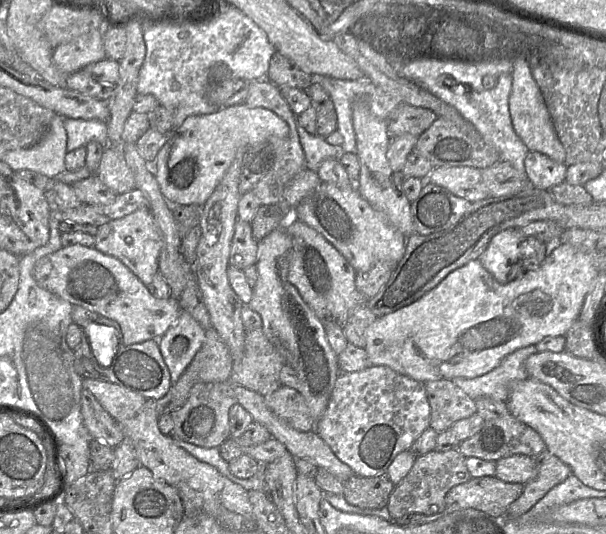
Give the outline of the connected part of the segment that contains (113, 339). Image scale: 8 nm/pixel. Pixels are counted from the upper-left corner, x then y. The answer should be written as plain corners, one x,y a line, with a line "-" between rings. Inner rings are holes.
100,317
81,328
88,338
96,362
102,367
108,367
120,343
120,334
116,324

